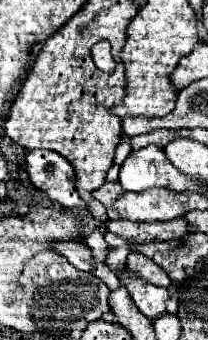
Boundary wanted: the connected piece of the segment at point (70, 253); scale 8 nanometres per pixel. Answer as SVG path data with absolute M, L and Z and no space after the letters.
M54 241L52 247L56 253L66 257L76 269L80 269L80 271L92 269L92 263L94 263L92 251L84 243L80 243L80 241Z

